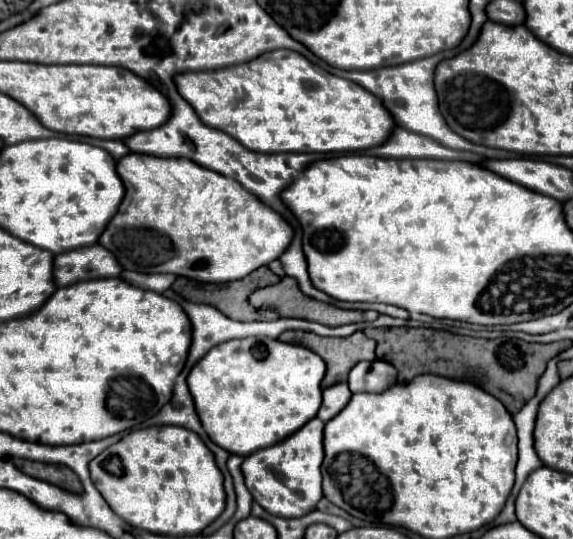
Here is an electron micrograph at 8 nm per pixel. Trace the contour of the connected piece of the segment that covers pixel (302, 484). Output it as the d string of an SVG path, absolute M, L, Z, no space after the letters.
M314 418L280 444L256 450L244 460L242 472L246 478L246 488L266 512L282 518L300 518L316 508L316 504L324 496L320 472L324 460L322 430L324 422L320 418Z

